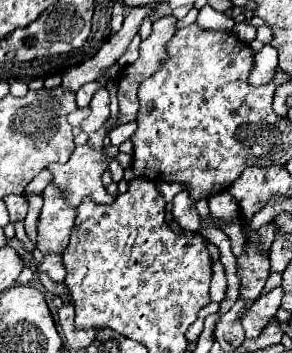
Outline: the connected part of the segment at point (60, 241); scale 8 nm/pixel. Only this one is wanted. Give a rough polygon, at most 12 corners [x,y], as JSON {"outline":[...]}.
{"outline":[[57,186],[42,192],[37,222],[41,253],[61,253],[75,221]]}

